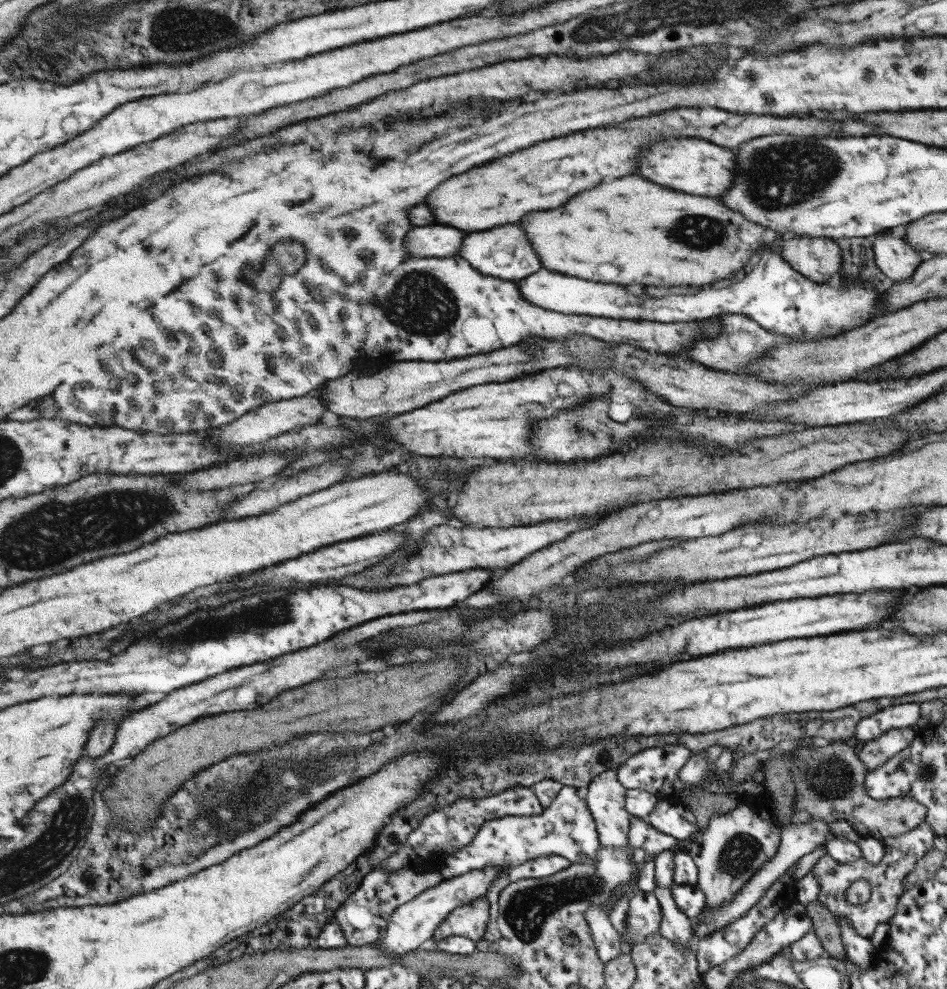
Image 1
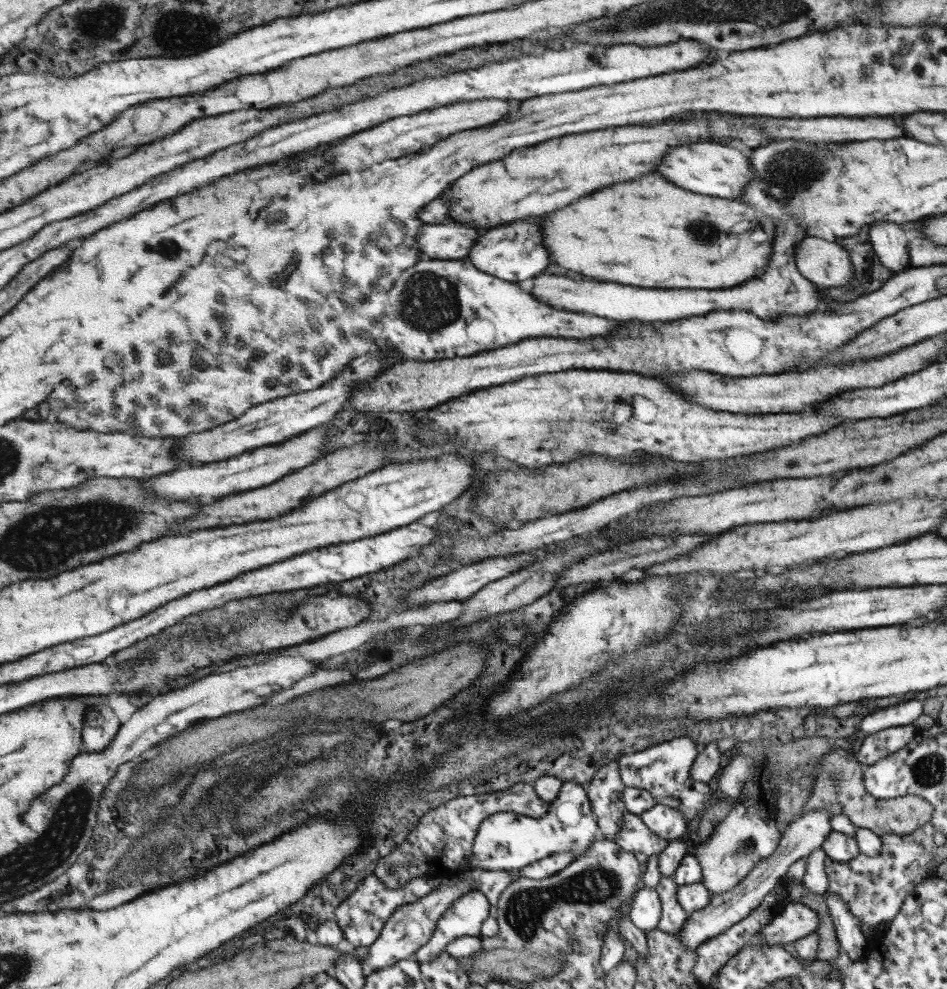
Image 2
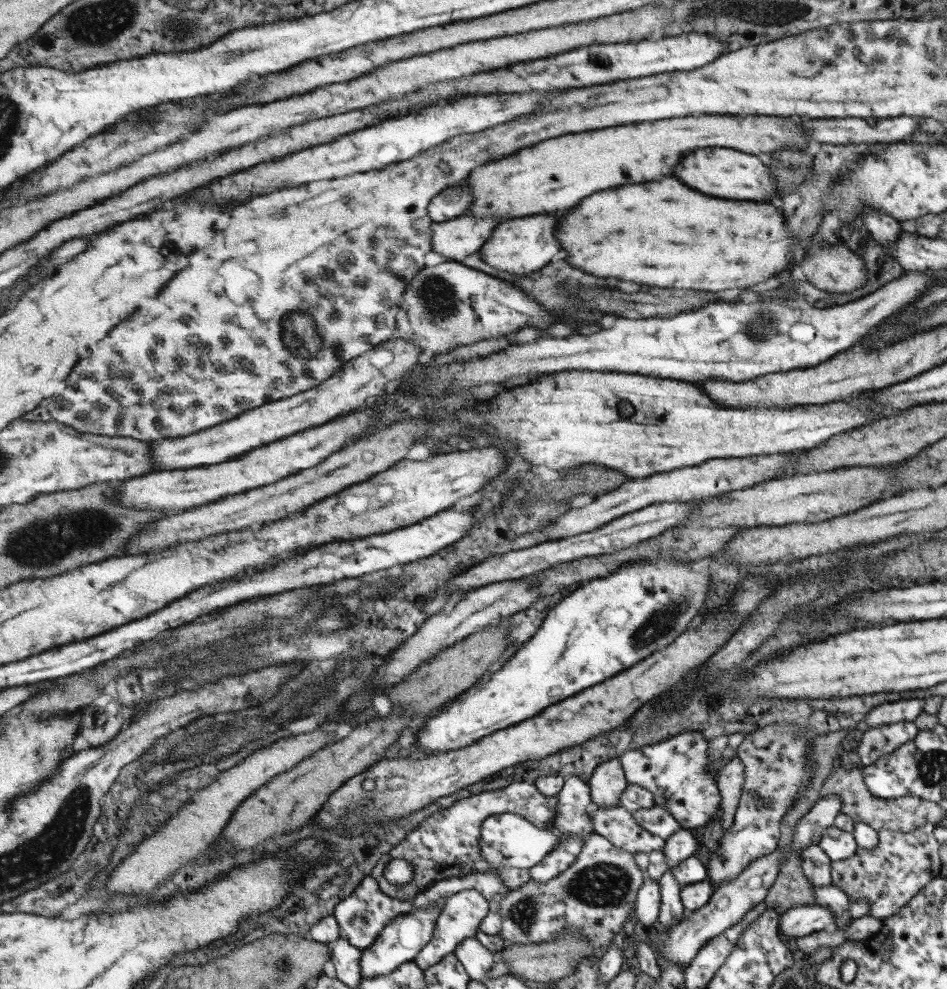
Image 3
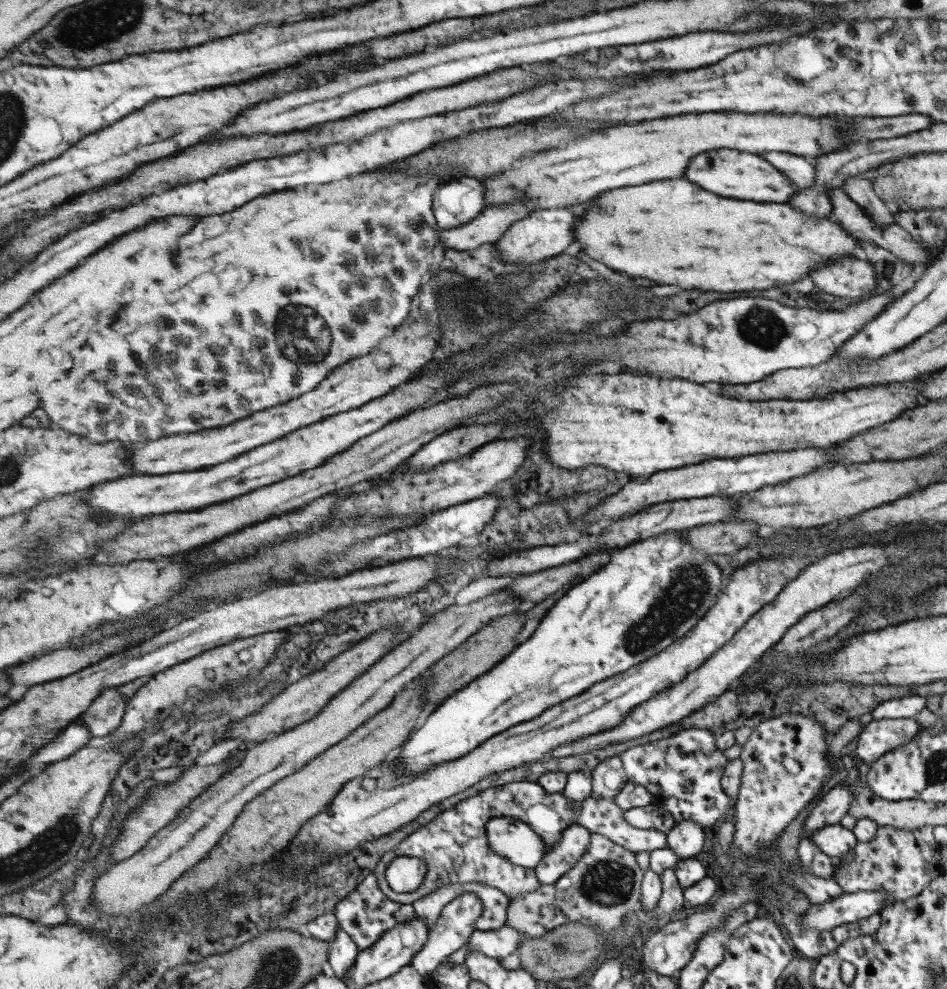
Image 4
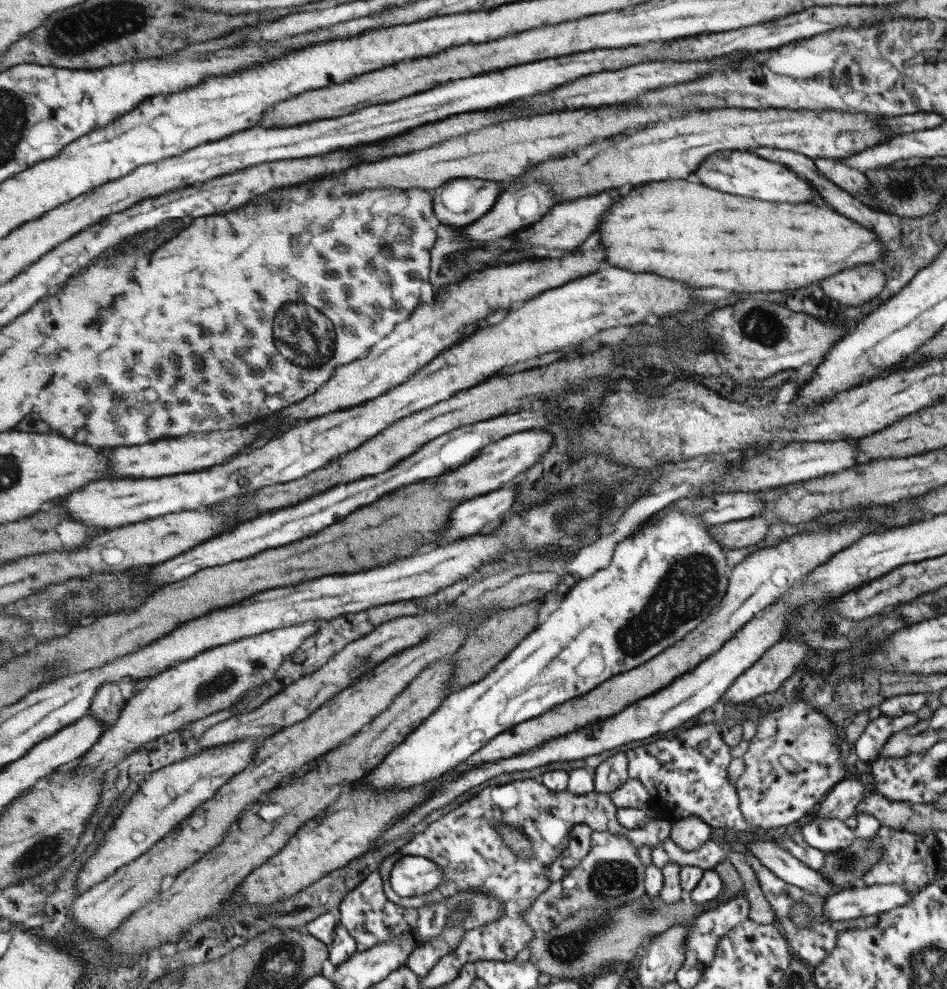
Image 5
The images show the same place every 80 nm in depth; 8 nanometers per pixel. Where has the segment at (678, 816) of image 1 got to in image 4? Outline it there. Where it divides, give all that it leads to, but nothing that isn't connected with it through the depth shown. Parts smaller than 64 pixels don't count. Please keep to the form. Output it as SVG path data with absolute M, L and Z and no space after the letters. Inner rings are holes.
M653 804L624 811L623 820L631 828L657 830L661 833L667 833L675 824L669 813Z

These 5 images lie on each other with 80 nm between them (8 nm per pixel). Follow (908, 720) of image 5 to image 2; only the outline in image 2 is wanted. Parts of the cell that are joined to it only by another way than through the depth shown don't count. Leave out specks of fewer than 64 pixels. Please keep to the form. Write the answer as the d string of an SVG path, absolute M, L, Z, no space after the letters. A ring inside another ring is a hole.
M911 724L892 726L873 734L861 737L861 746L854 755L856 762L862 766L873 765L886 755L897 752L913 739L917 728Z

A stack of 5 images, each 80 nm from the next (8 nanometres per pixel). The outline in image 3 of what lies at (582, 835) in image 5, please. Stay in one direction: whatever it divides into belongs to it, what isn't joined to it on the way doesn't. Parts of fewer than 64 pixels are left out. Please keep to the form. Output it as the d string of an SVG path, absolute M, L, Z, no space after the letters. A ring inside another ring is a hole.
M567 835L557 845L557 848L548 853L541 863L537 863L533 868L530 868L532 878L542 883L557 878L569 868L582 846L583 838Z

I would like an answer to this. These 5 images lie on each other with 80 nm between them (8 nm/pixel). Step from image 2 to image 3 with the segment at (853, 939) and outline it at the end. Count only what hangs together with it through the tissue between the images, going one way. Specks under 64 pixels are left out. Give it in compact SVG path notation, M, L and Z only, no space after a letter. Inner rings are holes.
M828 884L827 886L812 886L812 891L814 892L814 901L816 904L825 907L834 916L833 928L846 930L850 922L857 922L857 919L852 920L851 918L850 912L848 911L848 896L842 890Z

